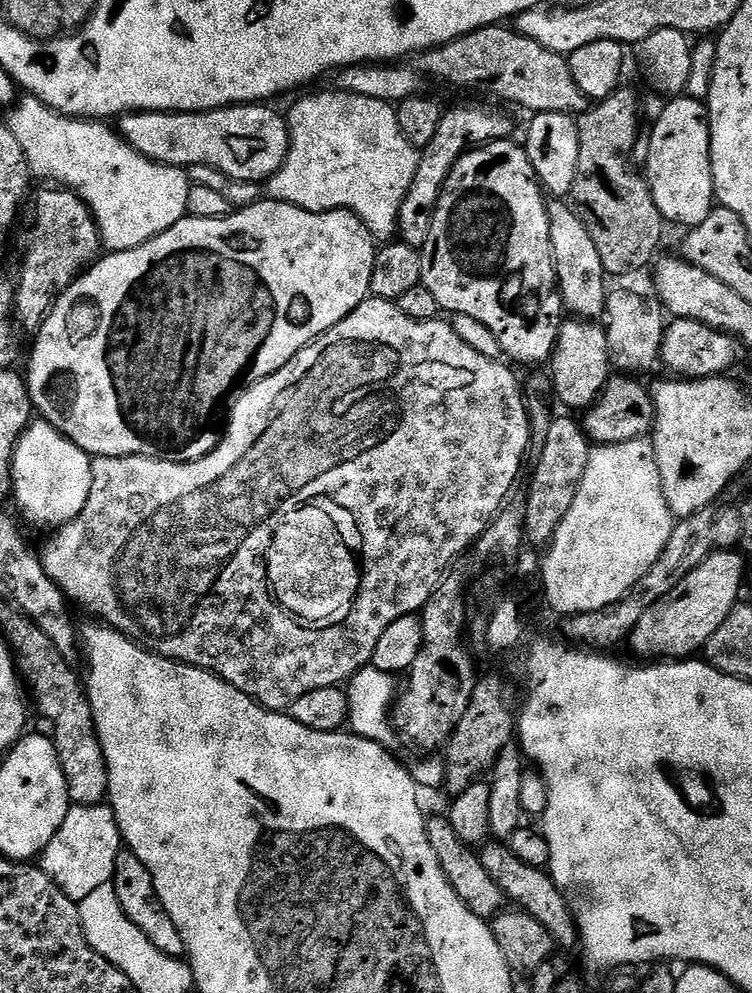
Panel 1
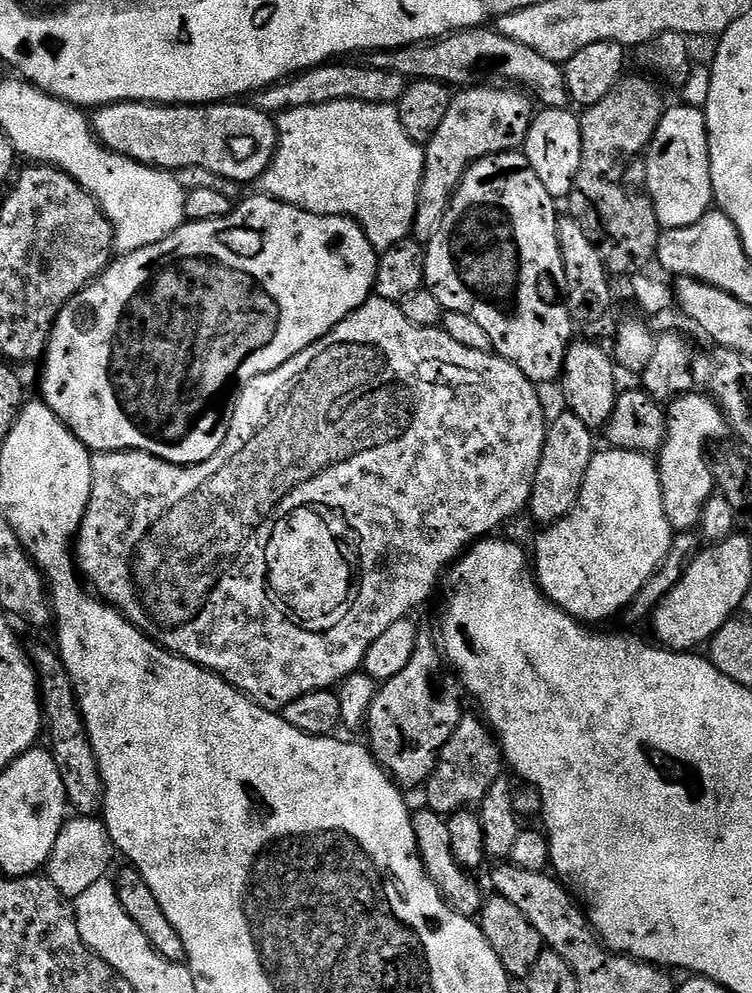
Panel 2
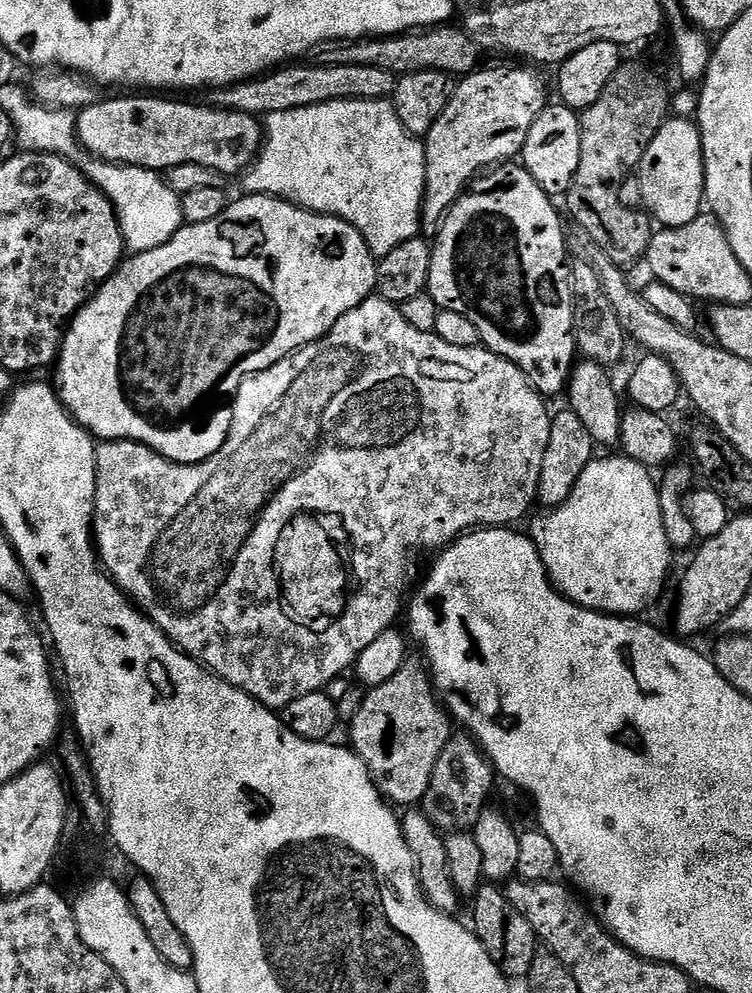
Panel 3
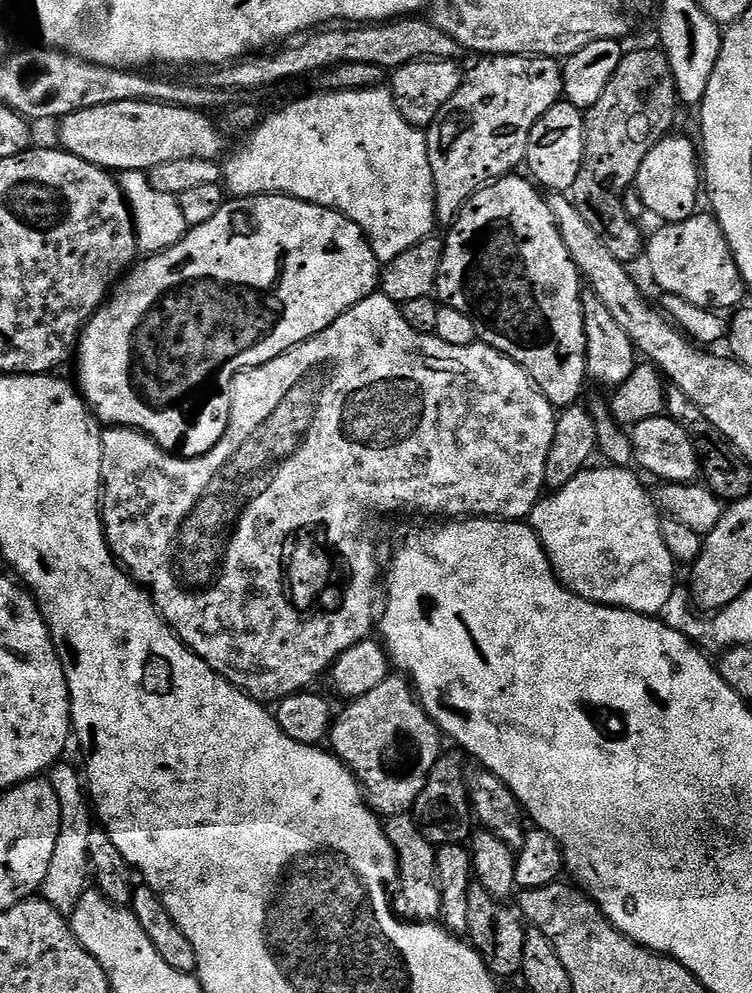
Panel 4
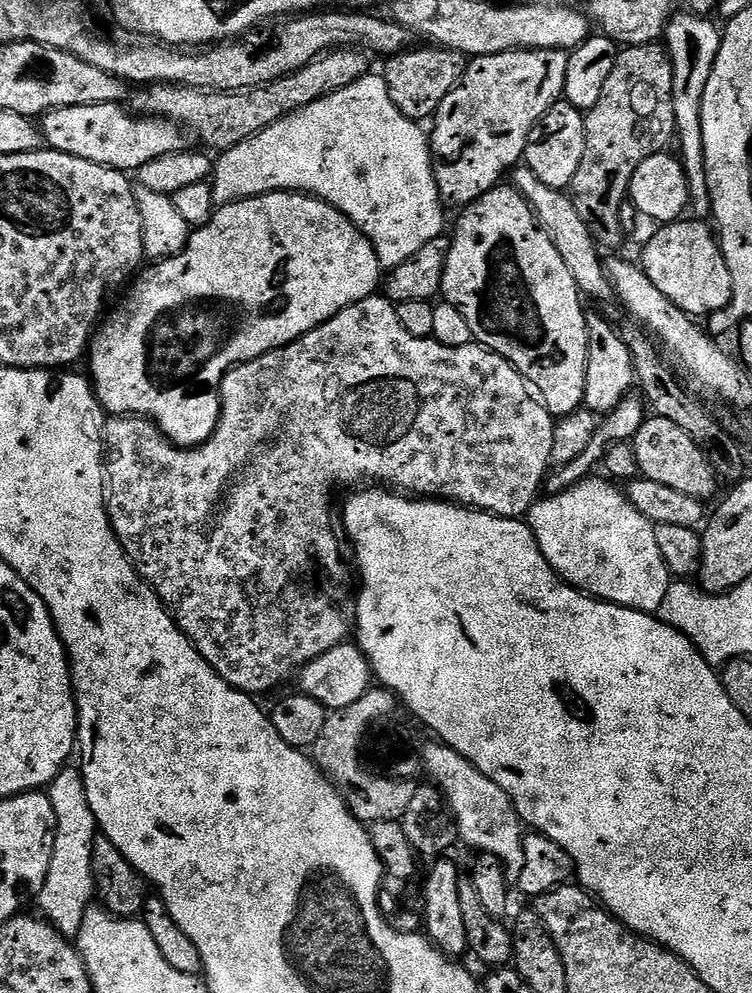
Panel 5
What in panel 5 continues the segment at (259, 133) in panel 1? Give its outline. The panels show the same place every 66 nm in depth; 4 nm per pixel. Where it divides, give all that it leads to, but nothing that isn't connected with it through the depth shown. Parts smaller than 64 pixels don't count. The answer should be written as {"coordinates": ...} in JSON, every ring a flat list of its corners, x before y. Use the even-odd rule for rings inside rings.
{"coordinates":[[120,104,56,108,44,113,38,127,43,143,51,151,86,158,86,162,117,168,125,174,135,173,146,166,146,162,154,162,154,158,166,158,166,154,187,152,190,148,185,129,173,120,164,120,160,116,135,116]]}

